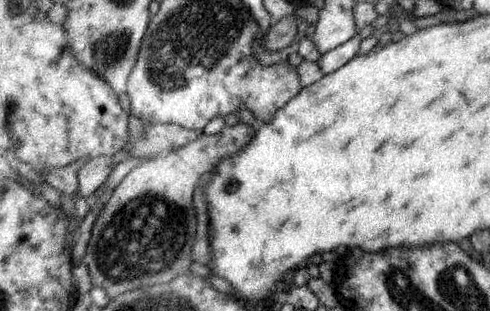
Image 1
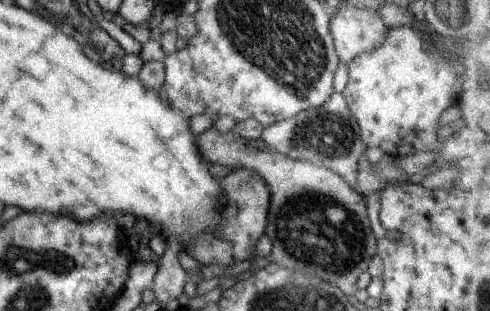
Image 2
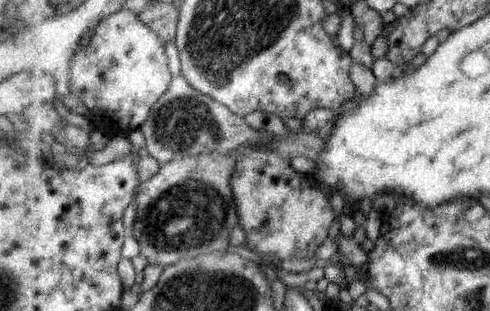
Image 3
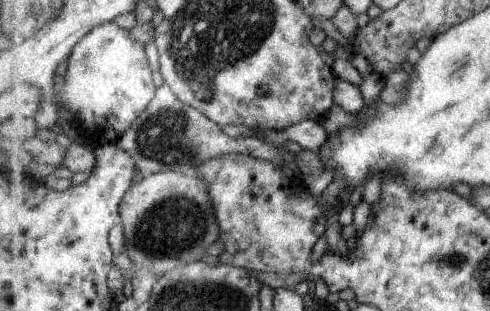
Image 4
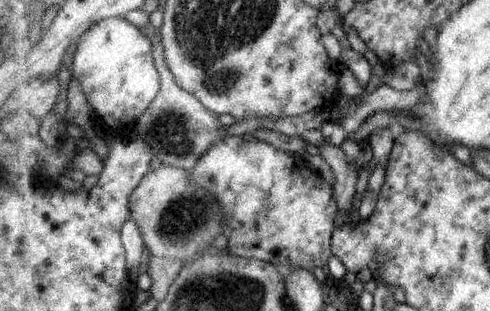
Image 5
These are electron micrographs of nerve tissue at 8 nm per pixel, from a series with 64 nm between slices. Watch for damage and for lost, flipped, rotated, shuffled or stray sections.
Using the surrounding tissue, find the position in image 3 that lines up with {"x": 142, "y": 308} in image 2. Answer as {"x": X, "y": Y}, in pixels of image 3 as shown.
{"x": 358, "y": 302}

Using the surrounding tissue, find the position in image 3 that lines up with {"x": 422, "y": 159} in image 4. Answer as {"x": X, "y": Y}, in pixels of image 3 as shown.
{"x": 439, "y": 156}

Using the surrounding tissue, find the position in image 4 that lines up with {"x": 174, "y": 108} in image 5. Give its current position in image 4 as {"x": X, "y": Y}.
{"x": 168, "y": 114}

